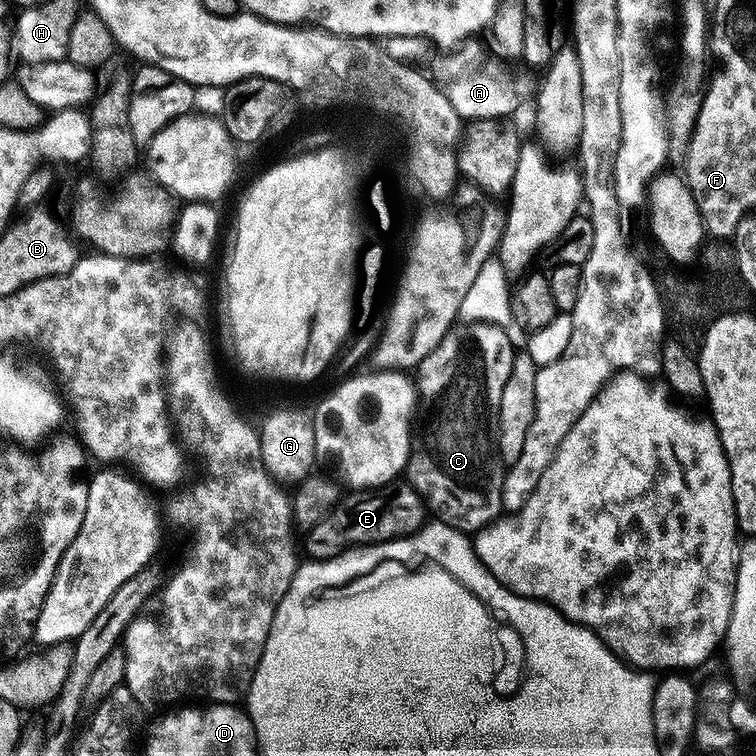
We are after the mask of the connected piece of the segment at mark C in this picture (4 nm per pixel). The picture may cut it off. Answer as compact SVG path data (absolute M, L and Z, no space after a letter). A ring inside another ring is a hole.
M457 322L453 324L446 337L446 349L448 348L448 356L437 355L435 357L436 364L440 367L440 372L444 376L448 376L452 372L452 380L448 380L444 384L444 393L441 396L424 396L421 395L416 401L416 411L414 413L414 427L412 429L412 449L408 451L408 467L406 469L407 483L411 484L415 492L422 497L425 502L427 511L432 512L437 521L450 525L451 528L457 528L465 534L475 534L480 529L491 524L497 519L502 512L502 482L504 481L504 473L506 465L500 458L500 451L496 449L496 431L498 430L498 414L500 413L500 403L502 402L502 390L506 387L506 380L510 378L512 373L512 358L514 355L514 347L508 341L507 331L503 327L499 327L492 323L463 323Z

